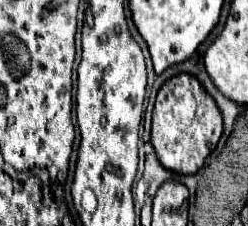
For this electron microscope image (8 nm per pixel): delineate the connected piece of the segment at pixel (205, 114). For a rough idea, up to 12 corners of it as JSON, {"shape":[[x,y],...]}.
{"shape":[[190,73],[152,113],[160,163],[196,173],[222,135],[214,99]]}

